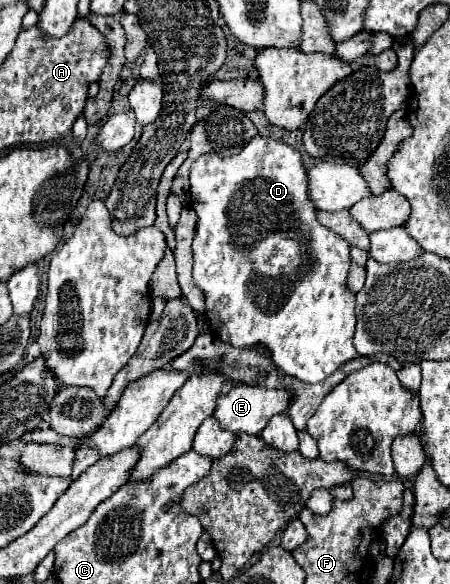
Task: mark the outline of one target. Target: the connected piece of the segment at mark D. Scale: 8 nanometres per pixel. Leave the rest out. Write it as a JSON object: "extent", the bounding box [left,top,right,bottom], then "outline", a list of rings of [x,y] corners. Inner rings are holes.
{"extent":[190,135,358,383],"outline":[[[256,135],[250,145],[246,145],[238,155],[232,157],[218,157],[218,155],[202,155],[190,171],[190,207],[198,215],[196,223],[196,235],[192,241],[192,253],[194,253],[194,269],[192,277],[196,287],[204,293],[204,317],[208,319],[208,325],[216,337],[222,341],[234,345],[234,347],[254,347],[256,343],[262,343],[268,347],[272,361],[276,367],[290,375],[296,377],[304,383],[320,383],[324,381],[330,373],[334,373],[338,367],[342,367],[346,361],[358,357],[352,339],[356,333],[356,313],[354,313],[354,293],[346,289],[346,275],[350,267],[350,245],[330,229],[322,227],[316,223],[316,207],[310,201],[306,193],[306,169],[302,165],[300,153],[282,141],[268,139],[264,135]]]}

